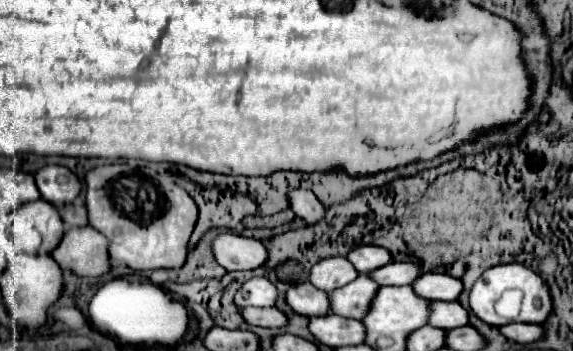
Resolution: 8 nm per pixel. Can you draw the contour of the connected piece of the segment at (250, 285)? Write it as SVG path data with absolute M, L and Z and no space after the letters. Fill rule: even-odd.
M265 276L251 278L235 294L235 304L241 308L245 308L245 306L273 308L277 304L277 288Z

